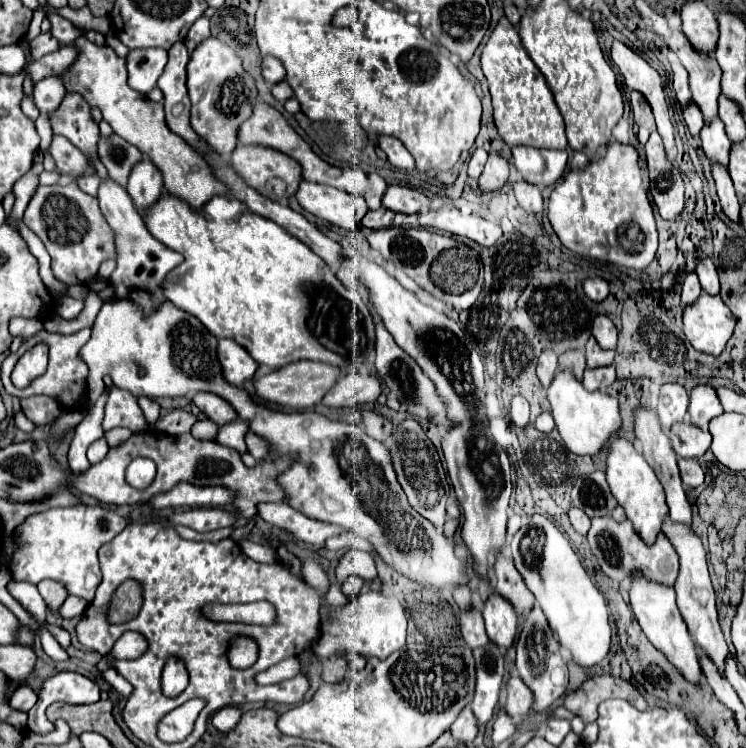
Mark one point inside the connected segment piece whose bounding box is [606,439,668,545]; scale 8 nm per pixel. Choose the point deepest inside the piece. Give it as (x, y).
(633, 483)

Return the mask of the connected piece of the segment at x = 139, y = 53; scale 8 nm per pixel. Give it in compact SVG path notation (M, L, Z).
M158 47L148 49L130 49L126 57L128 69L128 85L138 93L148 93L156 87L158 77L162 75L168 63L168 51Z

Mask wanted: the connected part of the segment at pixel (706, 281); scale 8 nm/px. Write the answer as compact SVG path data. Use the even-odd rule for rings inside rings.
M702 259L696 267L696 275L702 283L702 289L708 293L708 295L718 295L720 291L720 283L718 283L718 271L716 271L716 265L712 259Z

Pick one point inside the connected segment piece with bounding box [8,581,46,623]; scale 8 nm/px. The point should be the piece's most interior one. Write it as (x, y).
(26, 593)

